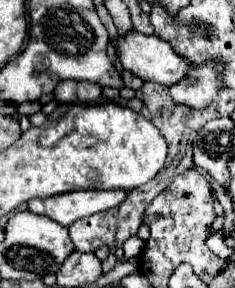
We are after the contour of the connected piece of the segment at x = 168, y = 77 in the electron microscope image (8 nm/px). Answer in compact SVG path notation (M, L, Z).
M129 31L123 37L119 35L113 41L113 45L117 49L123 69L141 77L143 81L173 85L173 81L179 81L179 77L185 77L185 71L191 69L191 63L183 57L177 57L177 53L173 53L173 49L169 49L169 45L165 45L165 41L161 41L157 35L143 35L137 31Z

